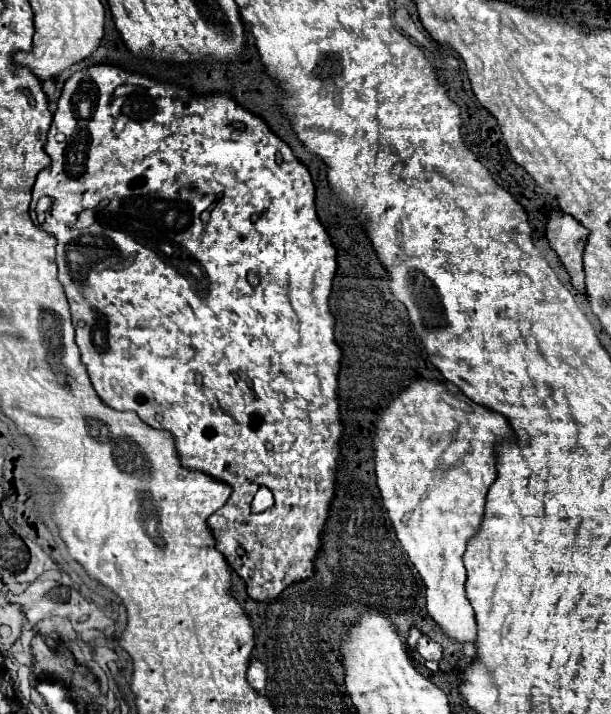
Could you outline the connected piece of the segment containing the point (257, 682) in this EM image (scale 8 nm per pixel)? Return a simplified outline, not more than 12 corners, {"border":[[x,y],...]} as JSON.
{"border":[[260,661],[248,667],[248,683],[256,691],[264,691],[266,667]]}

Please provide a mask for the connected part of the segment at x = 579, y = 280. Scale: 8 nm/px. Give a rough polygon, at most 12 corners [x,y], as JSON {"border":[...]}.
{"border":[[554,211],[546,237],[572,285],[584,293],[582,251],[588,231]]}

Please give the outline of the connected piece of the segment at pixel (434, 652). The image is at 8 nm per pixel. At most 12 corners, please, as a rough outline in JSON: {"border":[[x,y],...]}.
{"border":[[428,635],[420,637],[418,653],[442,661],[442,647]]}

